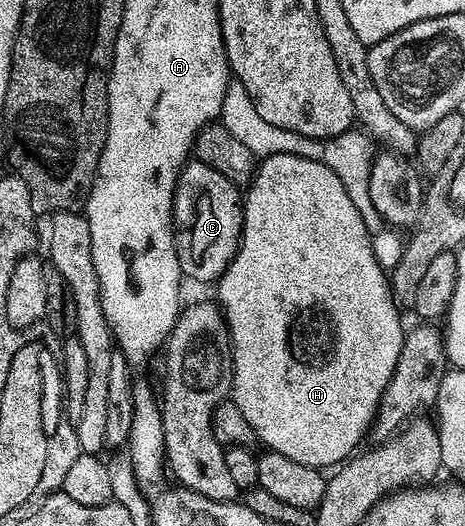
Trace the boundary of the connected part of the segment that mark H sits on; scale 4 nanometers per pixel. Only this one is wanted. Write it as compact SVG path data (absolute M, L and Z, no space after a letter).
M299 153L264 158L256 166L253 180L244 190L243 208L245 214L241 228L241 245L233 257L233 262L215 285L215 301L225 315L225 324L229 326L229 344L233 346L231 400L237 404L239 411L243 411L243 419L251 423L258 442L262 446L265 444L264 448L268 452L287 455L287 459L295 459L295 463L307 463L307 467L322 471L328 470L328 465L340 466L346 459L354 456L358 448L356 445L370 432L381 396L395 371L395 363L399 363L399 351L403 347L407 332L406 326L401 326L403 313L393 297L393 287L387 276L387 269L381 266L381 261L373 250L374 234L369 232L367 223L363 223L359 207L351 203L347 187L339 183L339 175L335 175L331 167Z

